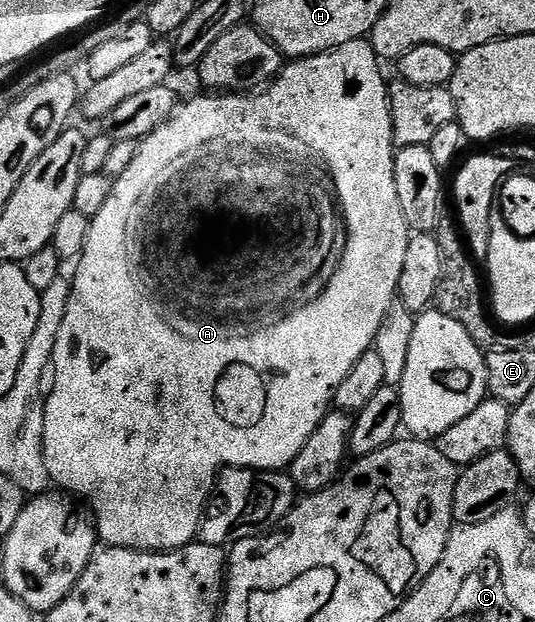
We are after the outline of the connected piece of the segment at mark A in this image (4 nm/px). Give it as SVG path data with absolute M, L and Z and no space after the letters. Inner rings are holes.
M366 38L354 39L331 51L299 57L288 62L275 76L270 86L258 93L203 93L207 95L199 95L196 99L189 100L188 103L187 100L180 102L171 114L171 118L166 119L153 134L138 144L129 169L125 169L125 173L118 175L112 182L109 201L105 201L101 213L97 213L90 219L89 237L85 237L85 249L74 264L76 267L75 275L73 274L71 279L69 305L65 309L65 317L61 321L61 333L57 333L57 345L53 349L51 358L55 380L52 383L50 380L43 405L43 456L45 457L45 469L49 473L52 484L80 500L82 500L81 498L87 499L88 505L95 510L93 523L97 528L98 538L106 546L124 547L134 551L176 551L196 542L207 504L213 495L213 484L216 482L220 470L224 467L241 467L252 471L283 471L290 468L297 453L301 453L301 449L305 449L305 441L309 441L309 437L313 437L317 425L321 425L321 421L328 411L332 410L337 389L341 385L341 381L345 381L345 377L349 377L349 369L353 369L353 365L357 365L357 361L364 353L372 350L377 337L377 329L381 329L381 321L385 321L389 309L396 302L399 294L401 269L405 267L405 249L409 249L409 241L413 234L405 221L405 213L401 213L401 201L397 199L397 181L393 177L393 161L397 144L391 116L391 96L388 80L383 80L383 71L379 66L381 66L381 60L375 54L370 42ZM307 247L316 247L323 259L329 258L330 255L339 259L339 267L333 268L332 271L321 272L316 277L315 283L309 284L308 287Z

